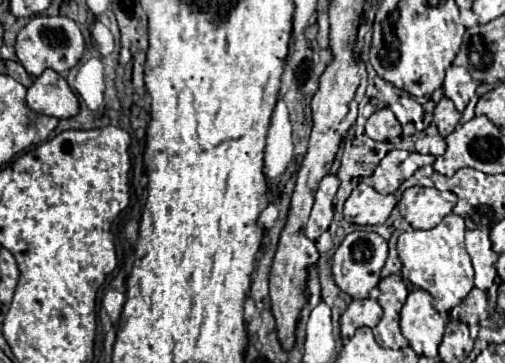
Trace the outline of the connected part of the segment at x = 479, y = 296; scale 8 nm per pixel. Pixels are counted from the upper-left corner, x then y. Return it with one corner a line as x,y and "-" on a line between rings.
474,287
463,302
450,311
449,322
462,322
462,324
466,324
469,332
469,325
480,325
480,319
488,319
488,316
488,298
486,292

